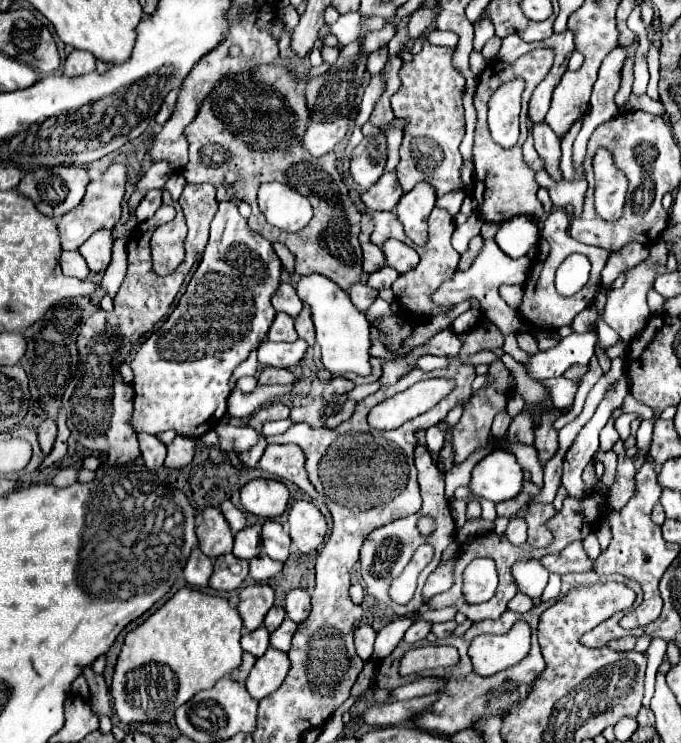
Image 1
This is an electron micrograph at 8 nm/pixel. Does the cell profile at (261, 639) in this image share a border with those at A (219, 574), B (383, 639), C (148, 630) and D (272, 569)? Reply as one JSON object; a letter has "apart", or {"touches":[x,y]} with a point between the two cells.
{"A":"apart","B":"apart","C":{"touches":[240,643]},"D":"apart"}

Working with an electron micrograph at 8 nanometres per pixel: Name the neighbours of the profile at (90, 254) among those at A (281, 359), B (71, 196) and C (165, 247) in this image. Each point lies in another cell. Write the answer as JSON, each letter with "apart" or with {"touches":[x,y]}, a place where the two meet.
{"A":"apart","B":"apart","C":"apart"}

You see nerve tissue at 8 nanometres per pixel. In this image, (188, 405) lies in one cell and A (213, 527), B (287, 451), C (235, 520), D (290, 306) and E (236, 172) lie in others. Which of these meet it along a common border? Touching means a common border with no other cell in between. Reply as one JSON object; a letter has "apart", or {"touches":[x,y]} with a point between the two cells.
{"A":"apart","B":"apart","C":"apart","D":{"touches":[271,298]},"E":{"touches":[258,232]}}

